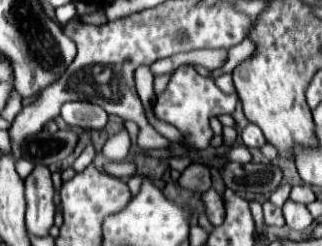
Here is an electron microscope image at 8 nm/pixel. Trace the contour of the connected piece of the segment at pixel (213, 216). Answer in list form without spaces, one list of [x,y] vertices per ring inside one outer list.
[[[210,188],[208,192],[204,192],[202,202],[212,226],[220,226],[224,222],[224,206],[222,206],[222,196],[216,192],[216,188]]]

